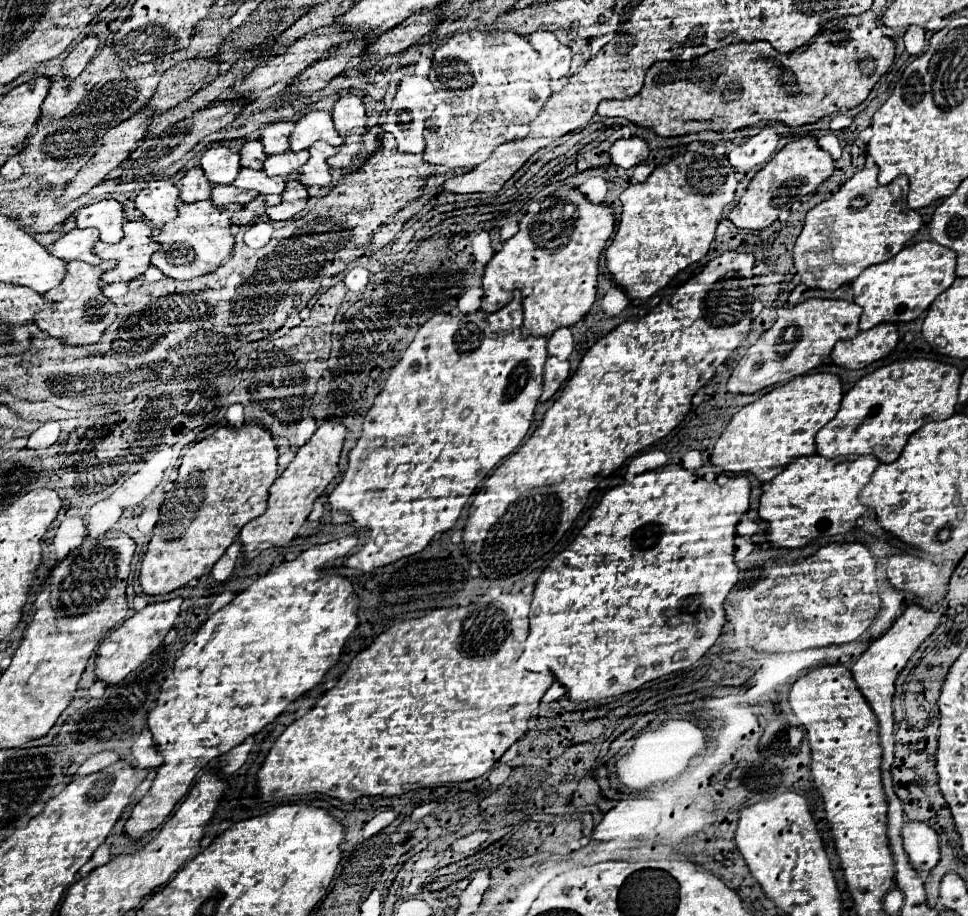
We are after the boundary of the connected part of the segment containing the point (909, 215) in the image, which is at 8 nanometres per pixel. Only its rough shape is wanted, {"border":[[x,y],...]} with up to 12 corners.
{"border":[[856,172],[806,214],[794,266],[836,290],[922,226],[908,178]]}

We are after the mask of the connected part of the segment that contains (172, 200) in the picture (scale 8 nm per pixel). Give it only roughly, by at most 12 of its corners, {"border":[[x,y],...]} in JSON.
{"border":[[158,180],[142,188],[136,208],[146,220],[176,218],[178,188]]}

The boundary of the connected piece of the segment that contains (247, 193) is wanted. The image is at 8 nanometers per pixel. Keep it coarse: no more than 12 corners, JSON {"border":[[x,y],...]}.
{"border":[[216,184],[210,200],[216,206],[246,204],[258,192],[240,190],[232,184]]}

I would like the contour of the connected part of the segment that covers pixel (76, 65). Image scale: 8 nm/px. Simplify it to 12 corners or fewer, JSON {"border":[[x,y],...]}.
{"border":[[86,36],[66,58],[66,82],[78,78],[96,54],[98,36]]}

